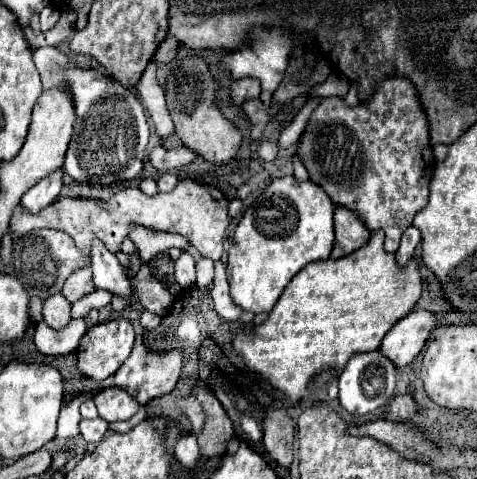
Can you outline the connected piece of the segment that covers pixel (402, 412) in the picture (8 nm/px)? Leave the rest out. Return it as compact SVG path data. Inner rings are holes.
M395 396L387 410L387 420L409 420L417 412L417 404L411 396Z

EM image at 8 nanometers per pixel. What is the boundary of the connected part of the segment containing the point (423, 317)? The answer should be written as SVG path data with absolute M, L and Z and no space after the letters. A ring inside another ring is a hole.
M411 310L385 334L385 340L379 346L381 354L395 366L411 364L433 332L435 320L437 318L427 310Z

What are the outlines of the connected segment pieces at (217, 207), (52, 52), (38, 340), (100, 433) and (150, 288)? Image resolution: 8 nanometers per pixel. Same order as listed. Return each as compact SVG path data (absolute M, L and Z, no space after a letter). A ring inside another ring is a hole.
M181 180L173 192L167 194L159 192L151 198L145 196L139 188L123 188L117 194L113 194L109 200L97 200L85 196L75 196L75 198L59 196L45 210L39 210L37 214L29 214L29 216L21 212L21 208L17 208L11 218L11 230L15 234L27 234L35 228L61 230L73 238L75 246L85 256L91 256L93 238L101 240L109 252L117 254L121 252L121 244L129 236L131 228L145 226L149 230L181 234L191 242L201 256L217 262L221 259L223 238L229 226L227 204L229 204L227 198L215 186L199 184L193 180Z
M55 46L37 48L33 52L33 60L41 74L43 90L65 86L73 98L77 118L65 154L63 172L77 182L99 186L113 186L121 180L137 178L143 170L143 158L147 154L149 140L149 124L139 98L99 70L79 68L73 60L67 58L67 54L63 54Z
M73 320L65 330L53 330L45 322L39 322L33 340L41 354L63 356L77 350L79 340L85 332L87 332L85 320Z
M93 418L93 420L81 420L81 436L85 442L101 442L107 434L109 424L103 418Z
M151 278L151 280L143 280L137 282L135 290L133 290L133 298L149 312L157 314L157 316L167 316L173 304L173 294L167 290L165 284L161 284L159 280Z

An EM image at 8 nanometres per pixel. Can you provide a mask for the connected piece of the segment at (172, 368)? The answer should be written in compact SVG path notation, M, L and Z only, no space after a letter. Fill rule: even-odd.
M137 336L131 356L121 366L121 370L117 370L113 384L123 388L127 394L131 394L139 404L147 404L149 400L161 398L175 388L179 374L181 374L181 368L183 368L183 358L181 358L179 350L171 350L171 352L165 352L165 354L151 354L143 346L143 340Z

